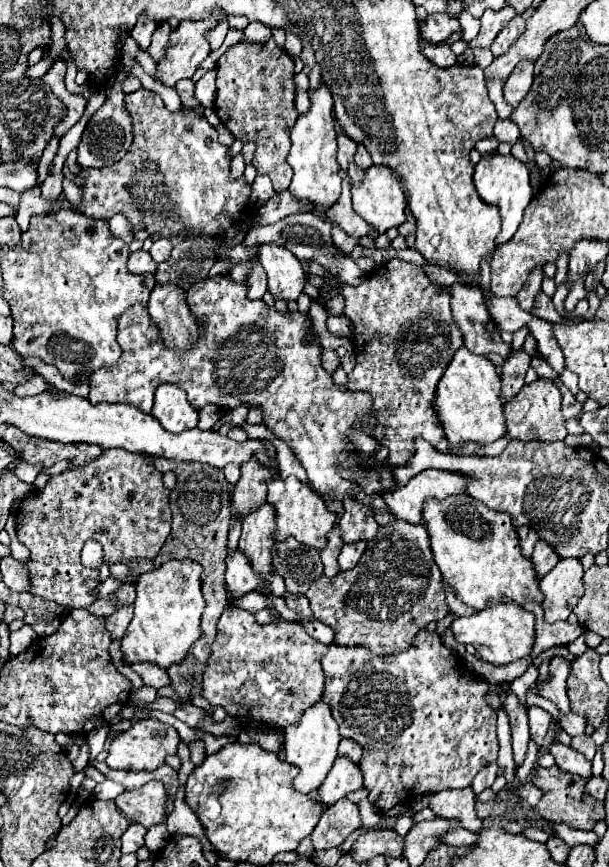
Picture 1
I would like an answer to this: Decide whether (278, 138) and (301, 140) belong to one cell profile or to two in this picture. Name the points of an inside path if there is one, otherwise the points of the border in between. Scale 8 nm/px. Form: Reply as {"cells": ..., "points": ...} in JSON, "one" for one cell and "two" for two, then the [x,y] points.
{"cells":"two","points":[[289,190],[292,172],[286,157],[289,153],[290,129],[299,116]]}

